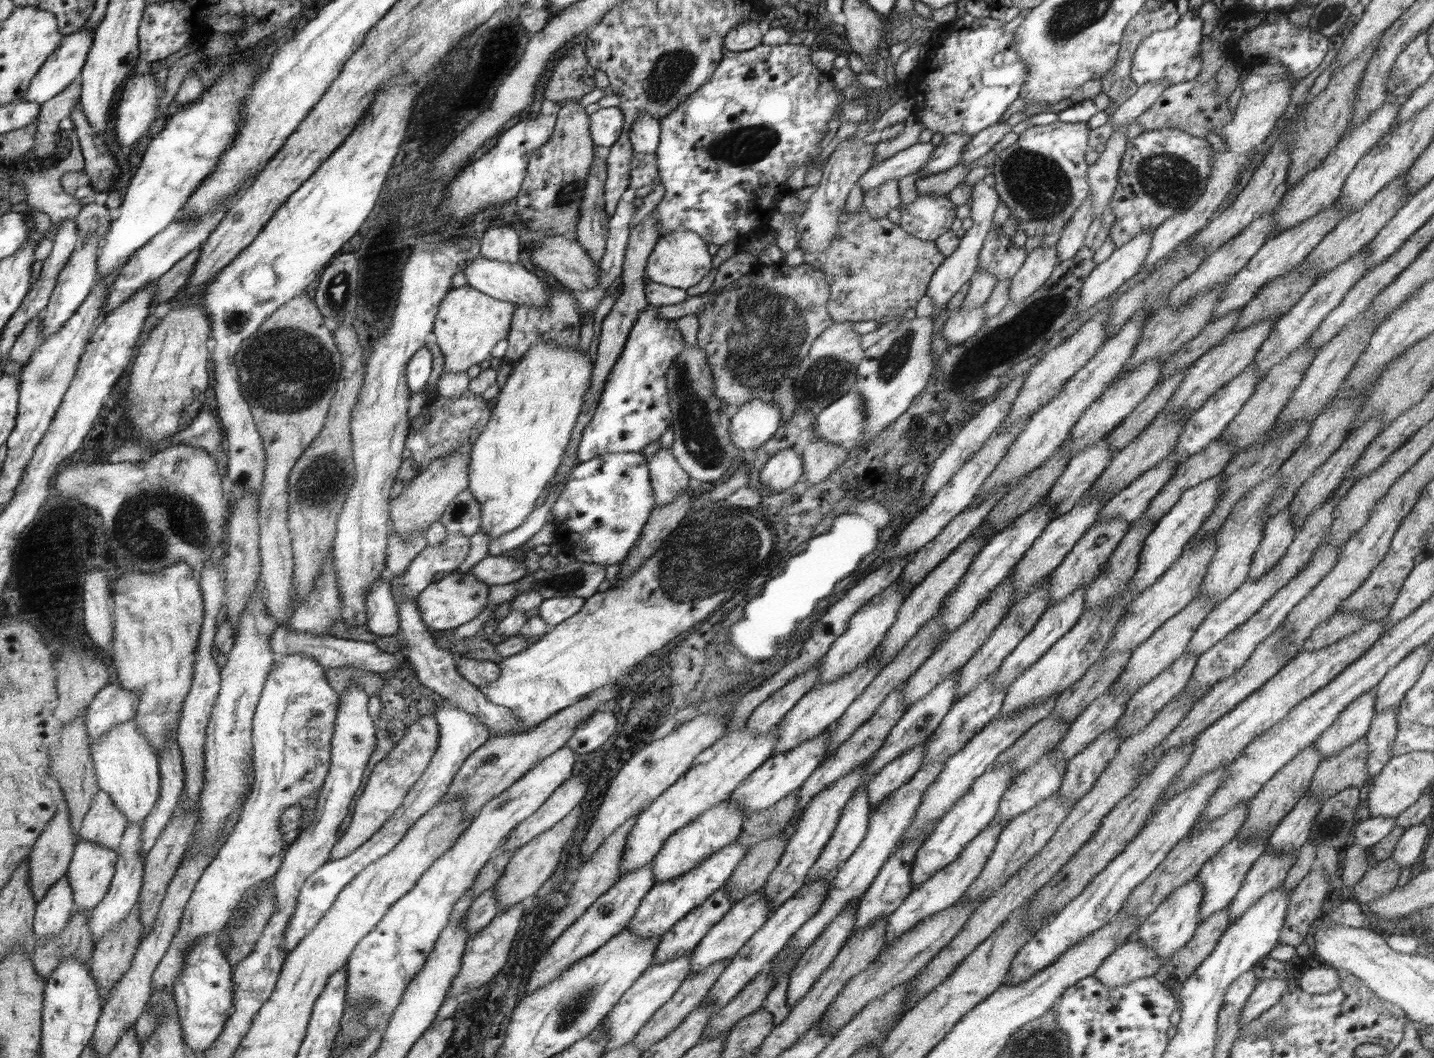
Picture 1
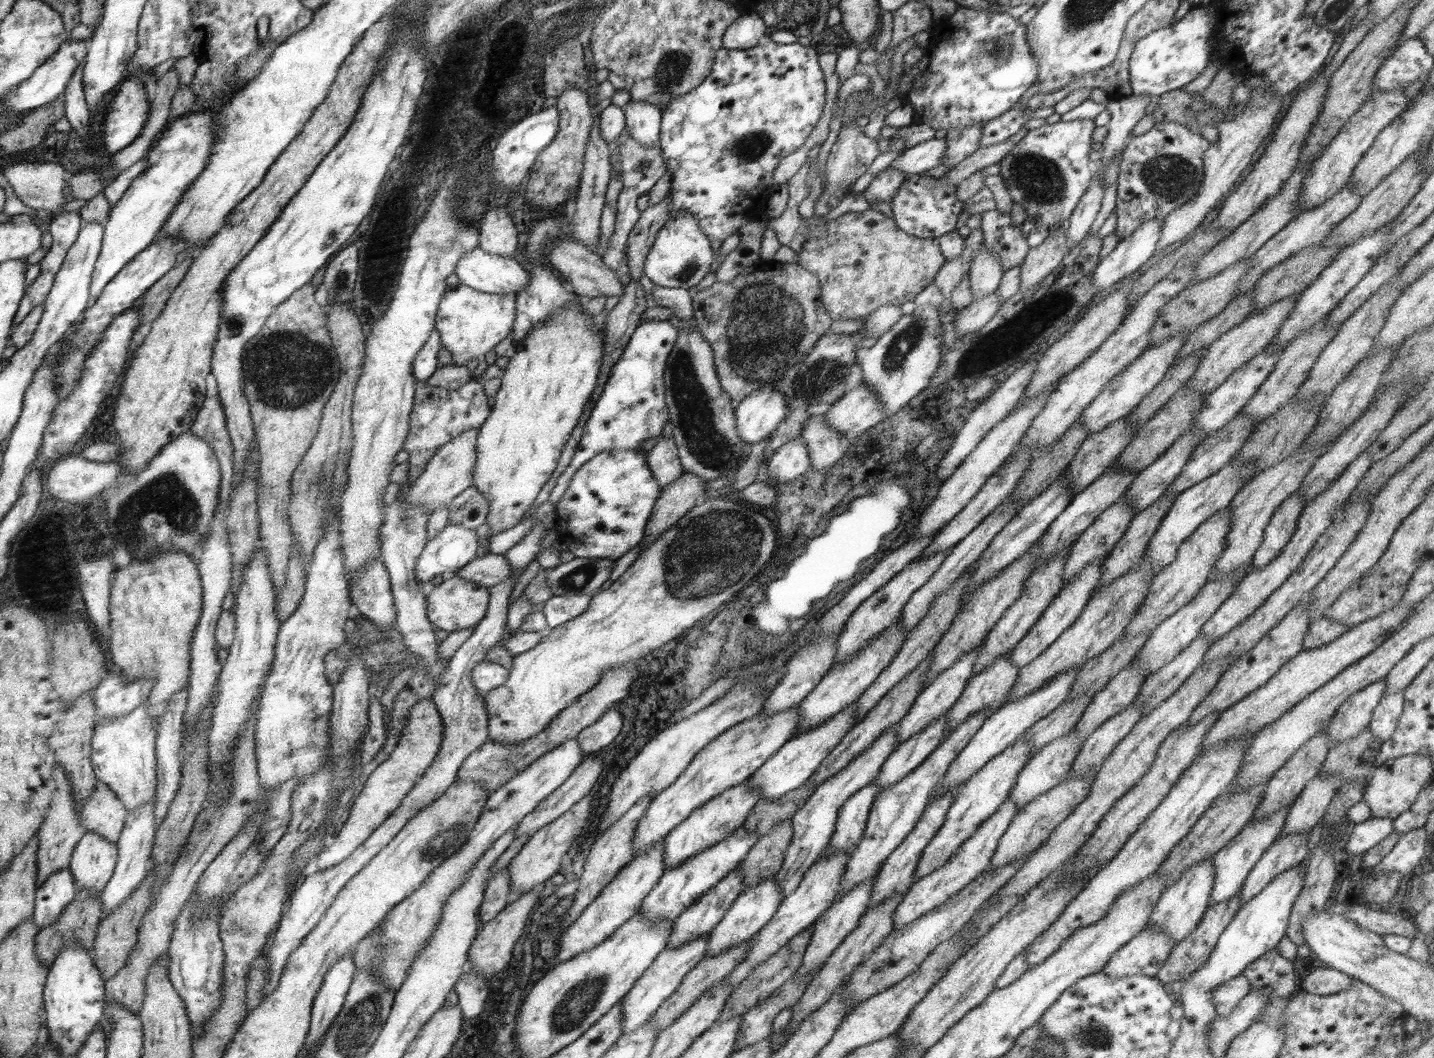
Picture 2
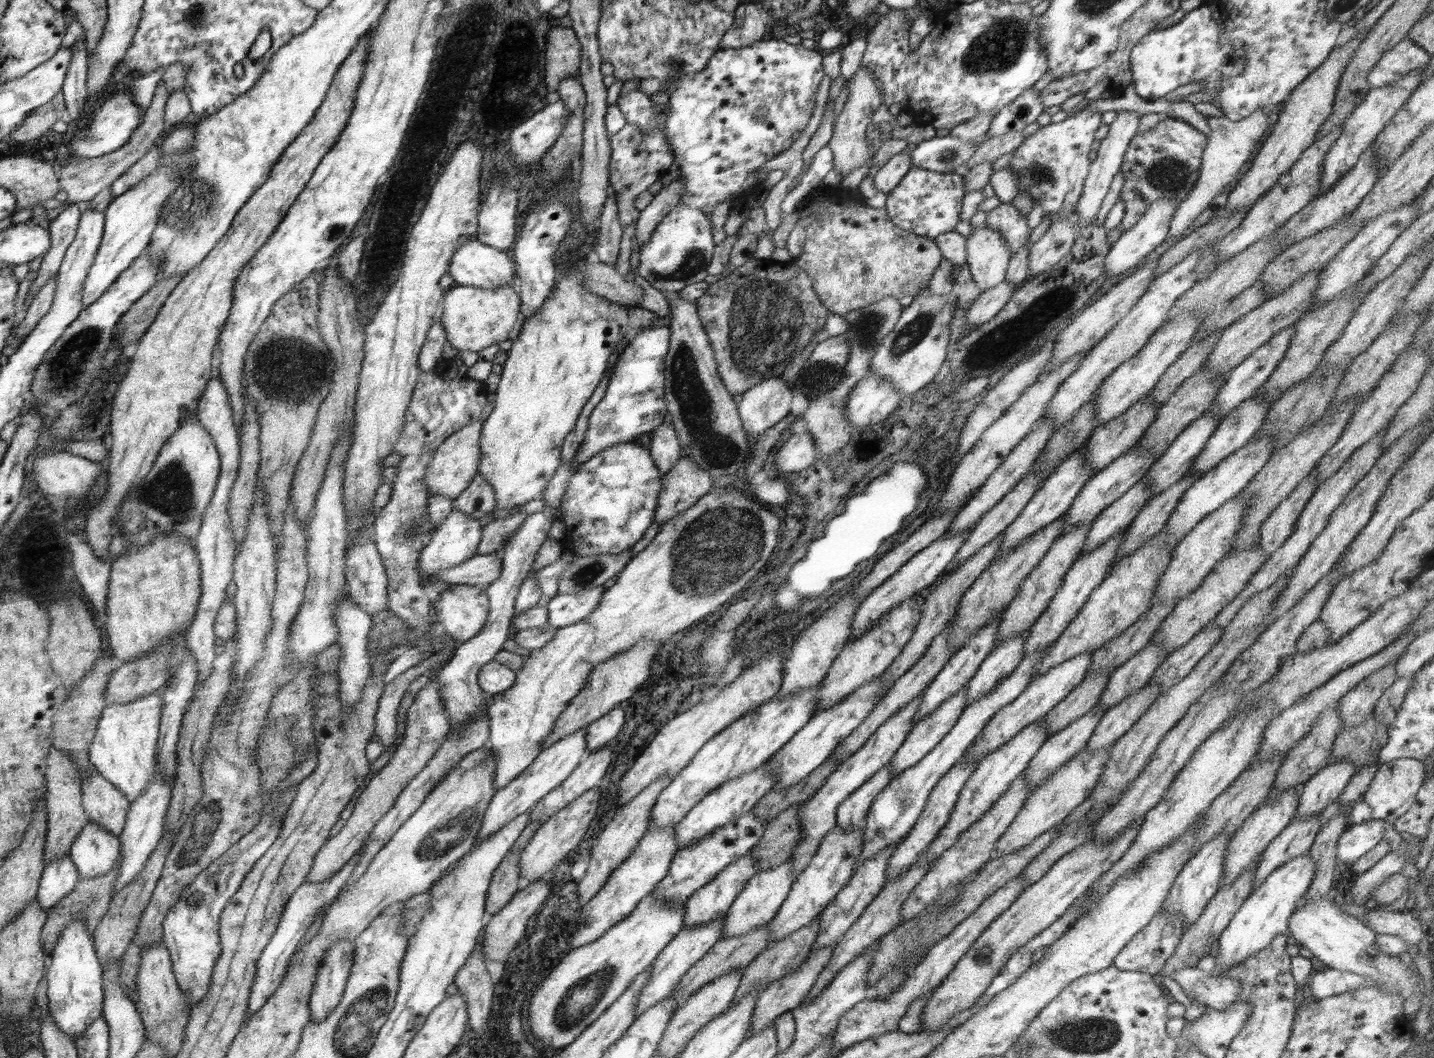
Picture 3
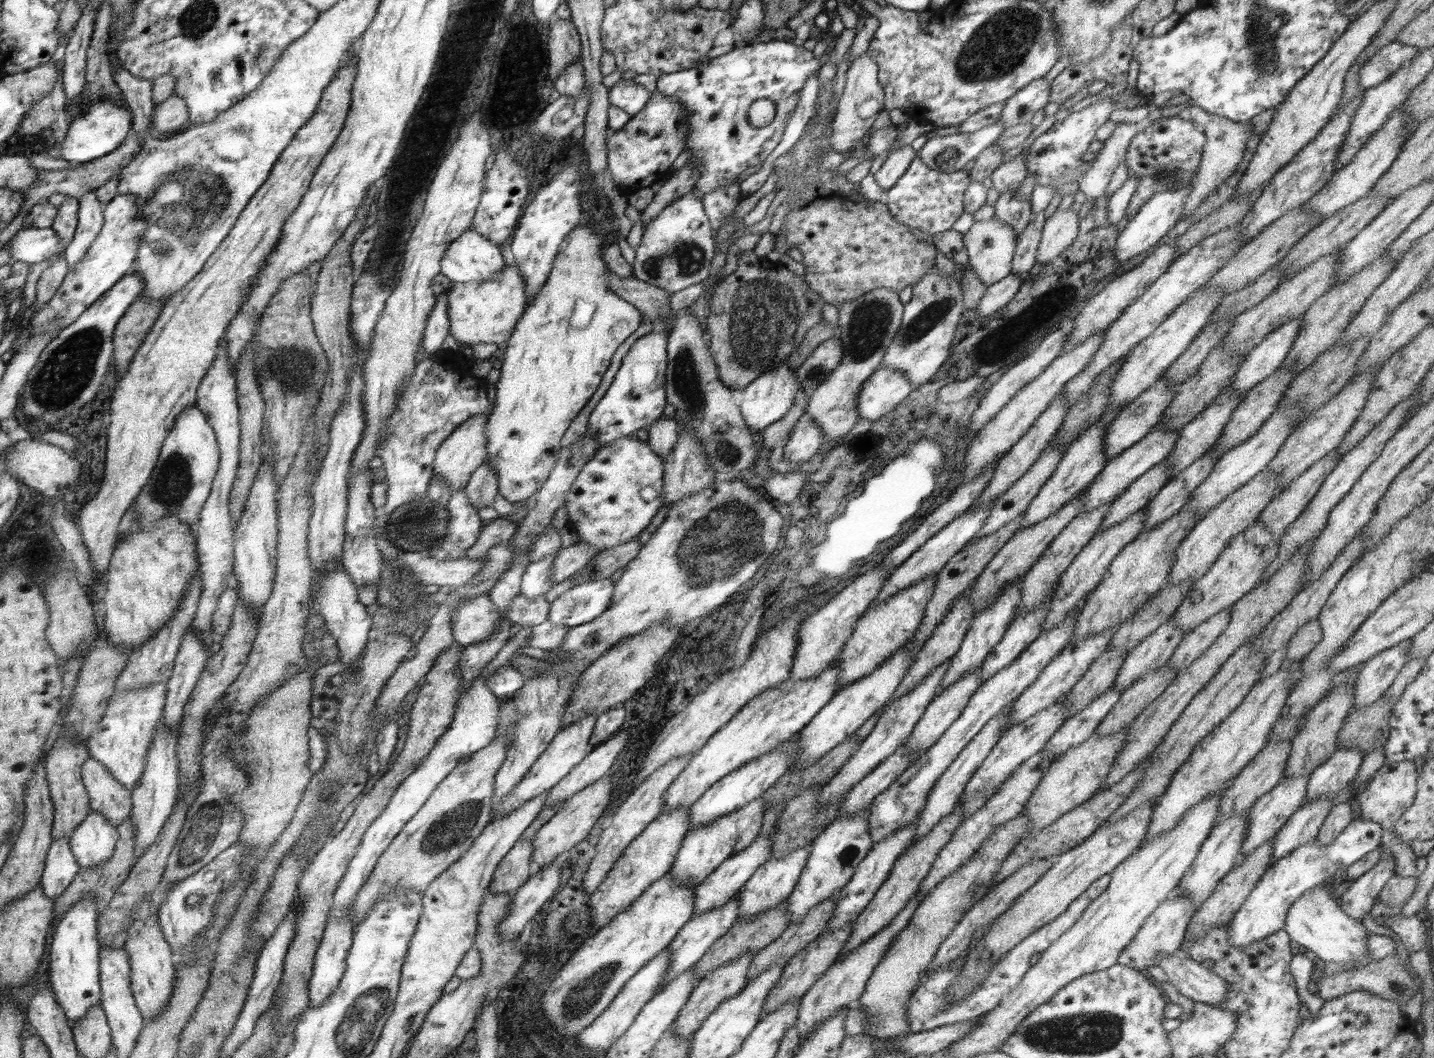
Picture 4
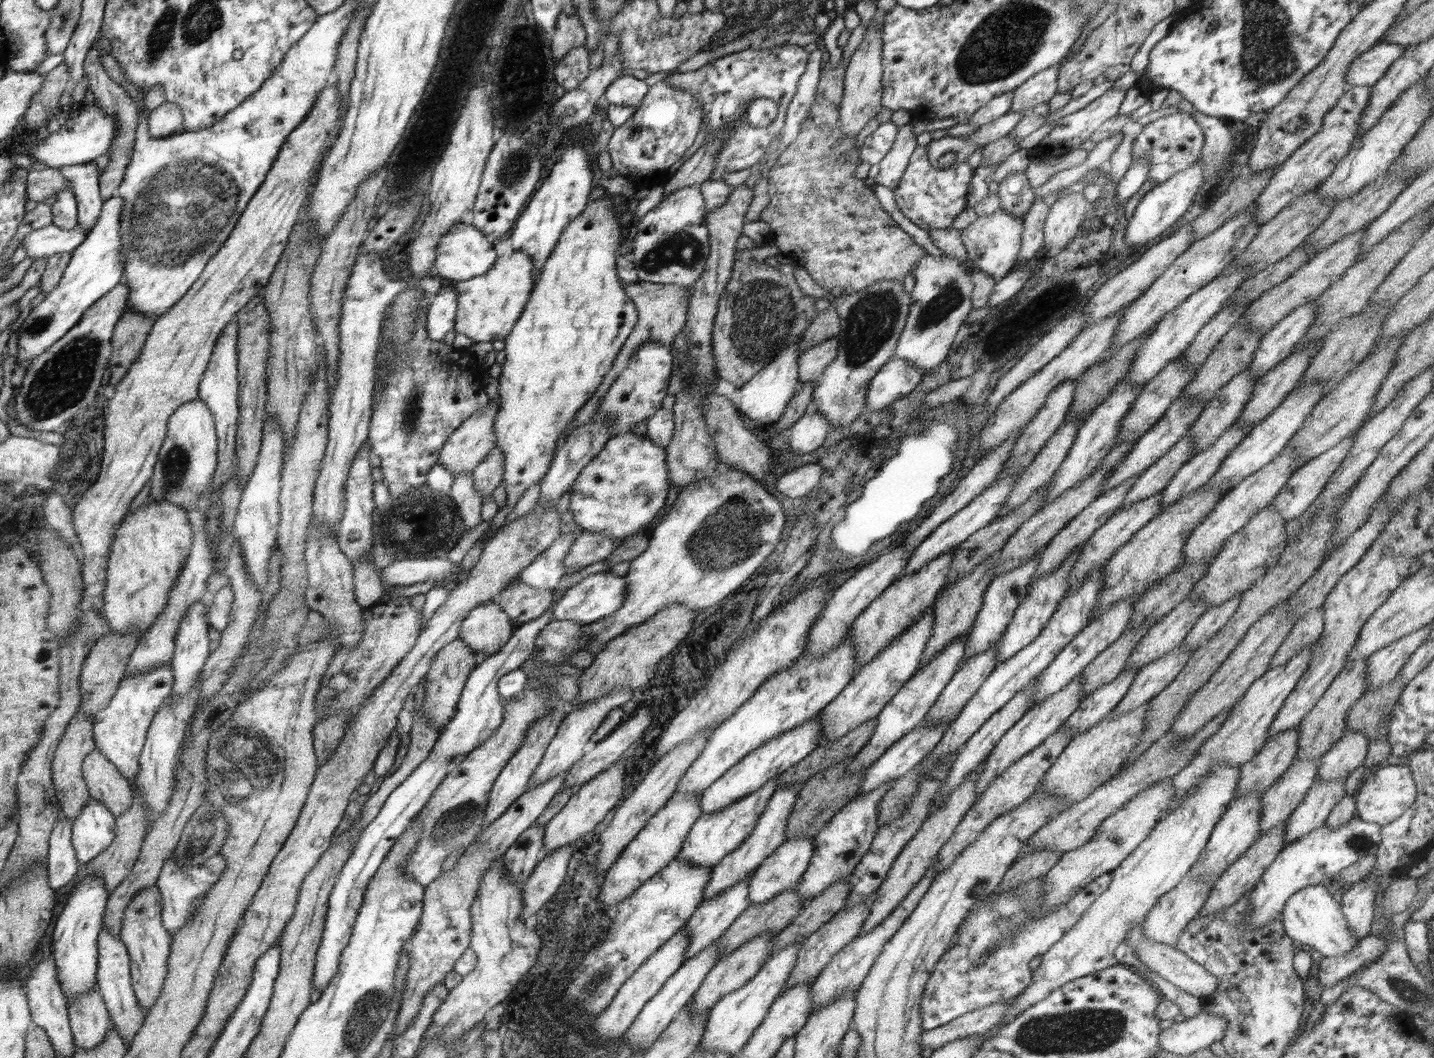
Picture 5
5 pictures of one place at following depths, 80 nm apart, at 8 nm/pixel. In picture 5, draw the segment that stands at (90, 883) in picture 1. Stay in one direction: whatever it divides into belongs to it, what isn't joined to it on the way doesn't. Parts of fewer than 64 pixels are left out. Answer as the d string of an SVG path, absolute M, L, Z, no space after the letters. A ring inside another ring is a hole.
M89 797L71 830L71 843L79 862L90 862L108 849L117 836L115 828L115 818L108 807Z

